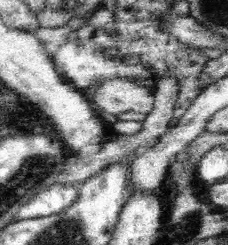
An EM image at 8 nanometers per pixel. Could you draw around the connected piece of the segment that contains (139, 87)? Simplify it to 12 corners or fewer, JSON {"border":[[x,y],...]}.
{"border":[[111,77],[90,91],[99,112],[153,110],[153,87],[133,77]]}

